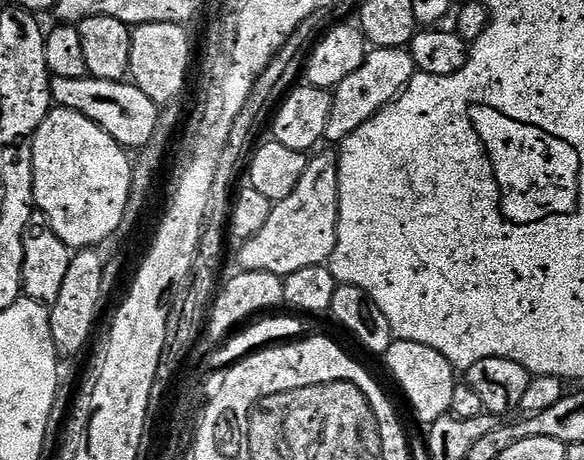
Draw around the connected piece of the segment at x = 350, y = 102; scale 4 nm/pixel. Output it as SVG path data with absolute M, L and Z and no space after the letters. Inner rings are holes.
M373 48L365 56L362 67L358 67L358 71L354 71L354 75L346 75L346 79L342 79L342 83L336 86L332 93L330 119L326 123L324 141L339 143L345 141L350 135L354 135L354 131L358 131L358 127L362 127L362 123L366 123L371 117L378 115L378 111L382 111L392 104L404 92L417 72L412 54L407 48Z

